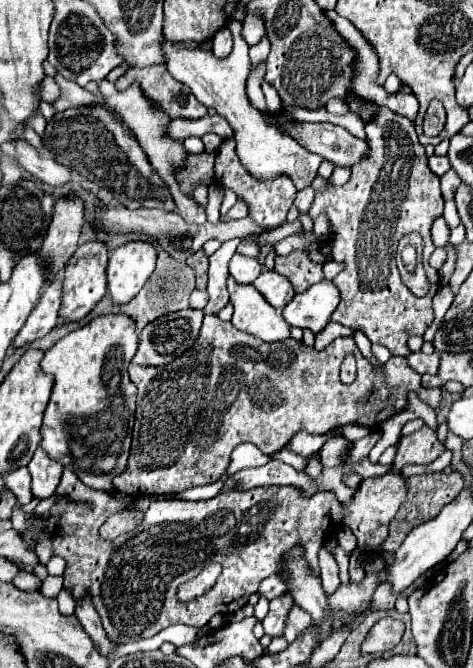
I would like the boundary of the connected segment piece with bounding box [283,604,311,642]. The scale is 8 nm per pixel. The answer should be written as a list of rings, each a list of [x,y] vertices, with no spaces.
[[[293,604],[287,620],[285,620],[285,632],[283,636],[287,638],[287,642],[295,640],[295,634],[299,634],[299,630],[303,630],[303,626],[307,626],[307,622],[311,622],[311,616],[297,604]]]

